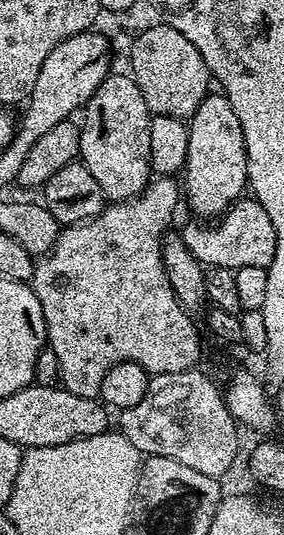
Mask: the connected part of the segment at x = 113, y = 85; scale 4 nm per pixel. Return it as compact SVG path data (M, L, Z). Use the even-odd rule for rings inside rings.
M129 74L106 76L87 101L80 118L80 162L96 177L103 196L110 201L134 199L150 184L148 125L150 110L144 105L144 93Z

